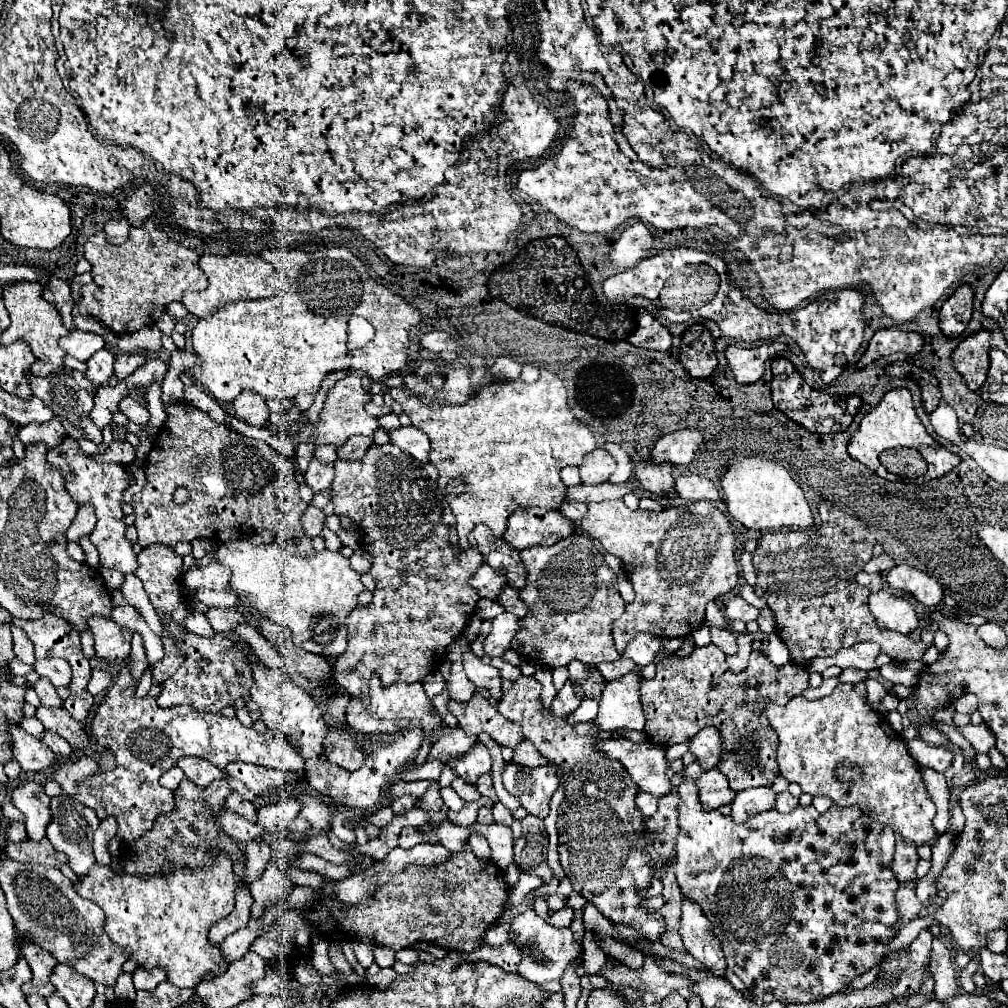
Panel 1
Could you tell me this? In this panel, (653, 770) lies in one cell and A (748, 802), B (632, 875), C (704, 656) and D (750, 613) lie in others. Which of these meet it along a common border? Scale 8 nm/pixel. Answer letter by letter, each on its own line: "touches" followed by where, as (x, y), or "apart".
A: apart
B: touches (622, 763)
C: touches (658, 743)
D: apart

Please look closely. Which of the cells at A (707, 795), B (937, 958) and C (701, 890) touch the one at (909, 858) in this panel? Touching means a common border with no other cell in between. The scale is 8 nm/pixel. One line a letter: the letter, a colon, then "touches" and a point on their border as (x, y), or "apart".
A: apart
B: apart
C: touches (891, 861)

